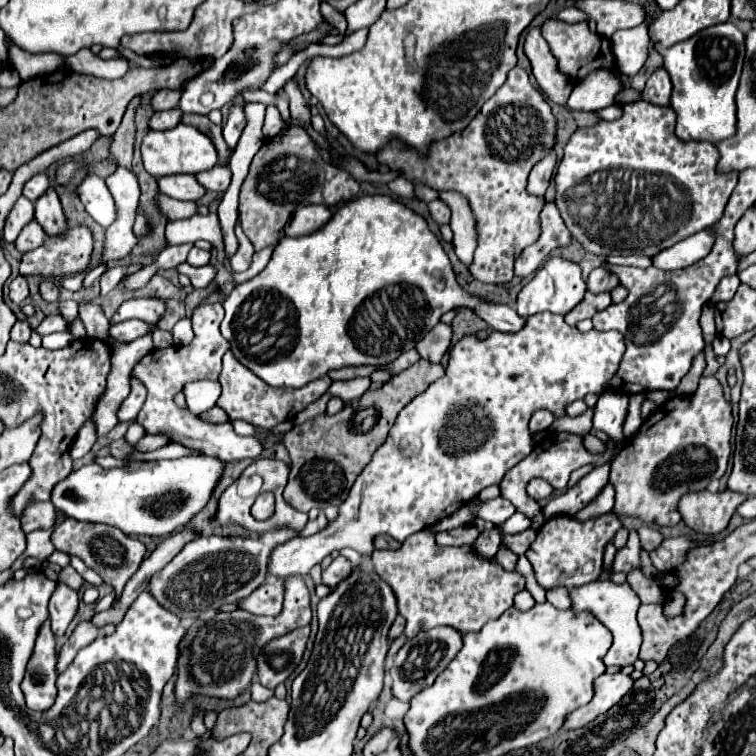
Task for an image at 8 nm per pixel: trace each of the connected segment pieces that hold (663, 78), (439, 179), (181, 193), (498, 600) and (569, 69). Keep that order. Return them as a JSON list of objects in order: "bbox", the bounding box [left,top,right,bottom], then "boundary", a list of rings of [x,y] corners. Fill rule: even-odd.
[{"bbox":[642,68,672,106],"boundary":[[[660,68],[648,78],[646,88],[642,90],[642,98],[656,106],[670,106],[670,96],[672,96],[670,76],[664,68]]]},{"bbox":[376,66,556,284],"boundary":[[[516,66],[508,74],[504,86],[482,106],[468,128],[446,140],[434,142],[428,156],[420,156],[392,142],[378,152],[376,158],[412,184],[424,184],[438,192],[460,192],[474,212],[478,234],[470,272],[480,282],[504,284],[514,276],[514,260],[520,250],[534,244],[542,234],[540,212],[544,200],[526,194],[526,180],[534,164],[554,150],[556,128],[556,118],[542,92],[534,88],[528,74]]]},{"bbox":[158,174,206,200],"boundary":[[[174,174],[158,178],[158,188],[162,194],[176,200],[200,200],[206,188],[192,174]]]},{"bbox":[372,532,524,638],"boundary":[[[432,532],[408,536],[398,550],[374,550],[372,564],[398,600],[398,612],[406,620],[404,634],[408,638],[436,626],[452,626],[462,634],[478,632],[486,622],[506,612],[514,596],[524,590],[522,574],[506,572],[494,560],[472,554],[472,546],[440,548]]]},{"bbox":[540,20,614,82],"boundary":[[[546,20],[540,26],[540,30],[542,30],[542,36],[546,38],[546,42],[550,44],[552,54],[558,60],[558,68],[564,74],[568,74],[574,82],[582,80],[584,76],[588,76],[596,68],[612,68],[614,66],[610,40],[600,36],[600,34],[592,34],[588,30],[588,20],[578,22],[578,24],[568,24],[568,22],[562,22],[562,20]]]}]

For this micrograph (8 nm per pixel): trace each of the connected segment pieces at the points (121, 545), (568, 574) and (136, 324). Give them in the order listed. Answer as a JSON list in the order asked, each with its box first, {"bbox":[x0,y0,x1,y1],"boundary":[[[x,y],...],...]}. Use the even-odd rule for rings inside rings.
[{"bbox":[52,518,146,594],"boundary":[[[66,518],[52,532],[52,544],[54,544],[56,550],[66,552],[66,554],[74,554],[88,568],[96,570],[106,584],[114,586],[116,594],[120,594],[120,590],[124,588],[128,578],[138,570],[138,566],[140,566],[140,562],[142,562],[142,558],[146,554],[146,546],[138,538],[128,536],[122,530],[114,528],[114,526],[92,524],[92,522],[76,522],[72,518]]]},{"bbox":[526,514,622,590],"boundary":[[[604,514],[586,522],[576,522],[572,516],[554,516],[538,528],[538,538],[528,548],[526,558],[534,568],[536,582],[544,590],[564,586],[568,590],[596,582],[604,572],[604,550],[622,528],[622,520],[616,514]]]},{"bbox":[110,320,154,342],"boundary":[[[126,320],[116,326],[110,326],[110,338],[116,338],[120,342],[132,342],[144,334],[150,334],[154,330],[152,324],[142,320]]]}]

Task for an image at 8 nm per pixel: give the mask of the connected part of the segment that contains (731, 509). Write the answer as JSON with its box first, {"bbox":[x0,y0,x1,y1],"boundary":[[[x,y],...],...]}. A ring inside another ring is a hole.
{"bbox":[680,490,746,536],"boundary":[[[732,490],[726,492],[700,492],[700,494],[686,494],[680,500],[680,514],[684,524],[698,532],[698,534],[706,534],[706,536],[714,536],[720,534],[732,514],[736,512],[736,508],[746,500],[746,494],[738,494]]]}

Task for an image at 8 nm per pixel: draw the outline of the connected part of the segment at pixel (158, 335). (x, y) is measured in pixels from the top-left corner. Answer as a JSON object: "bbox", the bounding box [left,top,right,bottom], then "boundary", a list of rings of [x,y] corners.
{"bbox":[152,328,172,348],"boundary":[[[156,328],[154,334],[152,334],[152,340],[154,340],[154,346],[156,346],[156,348],[158,348],[158,344],[160,344],[160,348],[166,348],[168,344],[172,344],[172,334],[170,334],[168,330]]]}

